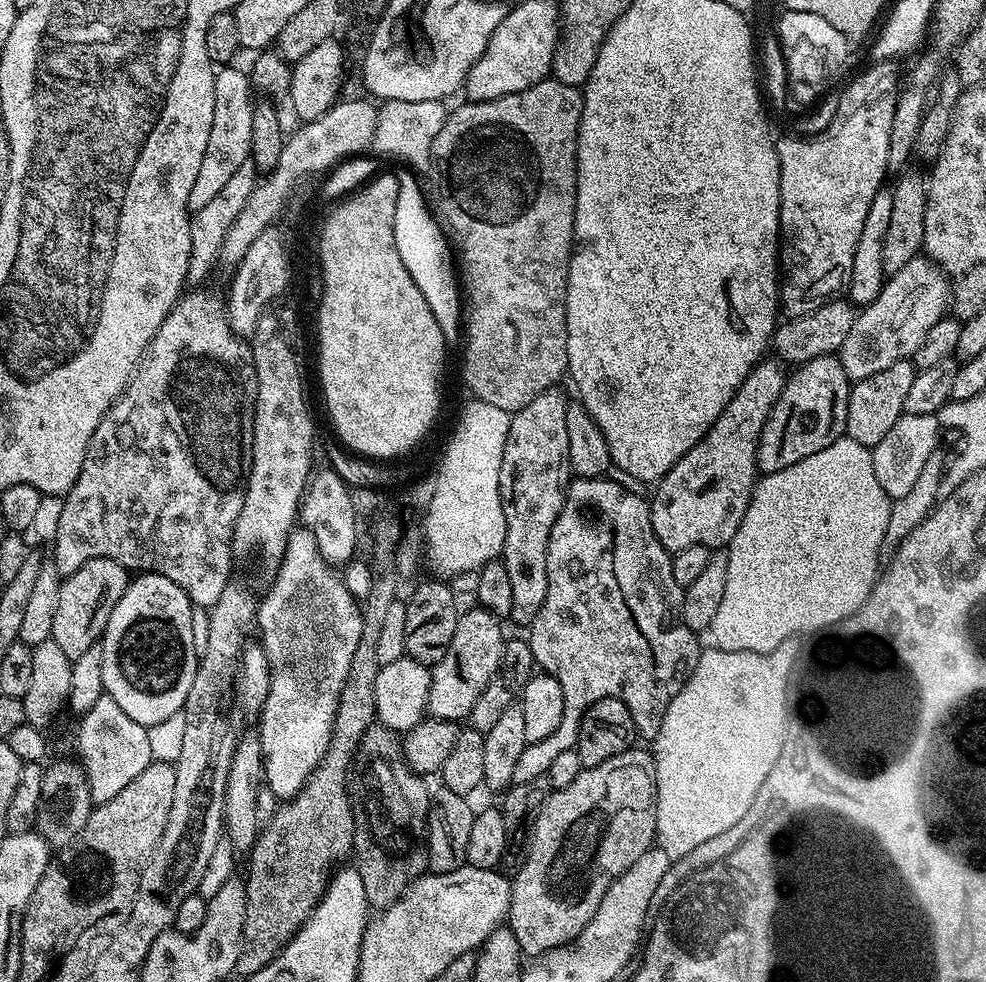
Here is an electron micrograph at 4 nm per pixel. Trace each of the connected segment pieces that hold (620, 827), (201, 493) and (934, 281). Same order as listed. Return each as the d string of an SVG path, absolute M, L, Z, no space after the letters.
M633 746L628 752L618 754L614 758L606 758L606 762L602 762L602 766L585 768L583 772L578 774L578 778L574 778L574 782L570 782L570 786L557 788L548 797L548 801L544 803L542 810L532 824L526 851L521 859L520 866L515 869L514 875L511 877L512 893L510 894L510 906L508 907L506 924L511 929L514 938L517 939L521 953L525 957L535 958L541 956L544 952L549 952L570 943L584 929L586 922L590 922L590 918L594 918L594 910L598 910L598 906L602 902L608 887L623 872L630 870L630 866L634 866L634 862L638 862L638 858L642 858L642 854L646 854L648 848L653 847L656 838L656 790L652 773L653 768L653 753L651 751L643 752L640 746Z
M188 290L177 300L176 305L166 314L162 326L158 326L158 334L146 346L143 358L137 362L124 391L112 403L110 410L98 422L98 430L94 430L94 438L90 438L90 446L86 450L86 458L82 462L82 470L68 492L63 493L64 505L59 519L58 542L76 542L78 562L85 563L94 558L110 558L122 567L135 570L137 573L157 572L170 582L178 585L191 598L197 609L210 610L218 598L222 598L222 590L230 583L228 576L232 572L234 557L232 554L232 531L238 514L242 514L242 504L246 498L248 479L252 469L252 451L254 450L254 418L256 417L256 399L258 398L258 378L254 370L252 349L247 339L234 334L228 325L228 310L223 295L216 292L200 292L204 290Z
M923 255L915 256L900 270L891 273L878 298L857 313L849 336L840 347L840 364L849 381L865 380L894 362L913 357L930 328L945 315L951 303L951 291L947 273Z

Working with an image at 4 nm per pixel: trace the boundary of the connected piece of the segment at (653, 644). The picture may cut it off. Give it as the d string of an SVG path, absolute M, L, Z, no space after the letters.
M583 478L573 479L573 484L571 485L569 483L567 485L564 494L564 508L558 514L558 518L550 530L550 542L546 550L546 574L548 575L546 598L542 602L538 614L534 617L530 627L527 629L527 632L529 632L526 633L526 639L532 651L533 661L535 661L539 667L541 664L541 666L544 667L541 669L543 669L547 675L553 676L558 682L558 686L562 686L562 722L558 722L558 727L554 729L554 734L542 738L542 742L529 743L525 746L522 750L522 755L518 758L518 766L514 766L512 784L534 782L534 778L547 776L551 764L558 759L558 754L562 754L564 751L576 747L578 726L582 722L586 710L590 706L594 706L594 702L598 702L607 696L610 698L618 698L628 707L636 723L637 733L639 733L643 739L645 736L648 742L655 741L658 730L662 726L662 718L666 714L666 706L670 706L674 694L678 694L678 690L682 690L682 686L690 678L692 668L698 662L702 651L702 644L696 641L699 640L697 633L692 632L686 626L686 622L680 613L680 604L684 600L684 593L678 586L678 582L674 582L671 555L664 549L662 542L658 542L658 538L654 534L652 509L649 501L645 499L643 495L632 493L630 490L624 488L619 479L608 479L609 478L597 478L595 480L586 480Z

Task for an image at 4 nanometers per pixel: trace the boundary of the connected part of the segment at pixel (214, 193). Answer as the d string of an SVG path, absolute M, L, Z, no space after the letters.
M224 66L214 78L214 123L210 126L210 138L206 141L206 151L202 157L202 167L198 169L198 179L190 189L189 213L202 210L212 199L222 194L226 182L252 155L252 131L254 118L252 106L254 89L247 71L239 72L236 66Z

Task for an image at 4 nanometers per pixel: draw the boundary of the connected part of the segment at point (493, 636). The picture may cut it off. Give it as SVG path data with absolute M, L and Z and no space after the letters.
M472 606L469 612L460 612L458 626L454 626L454 638L446 654L437 664L431 665L432 681L428 695L427 715L434 720L454 720L464 722L478 702L478 694L486 690L486 682L494 678L500 669L500 659L506 633L500 629L501 621L486 608Z

